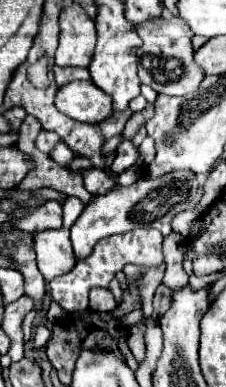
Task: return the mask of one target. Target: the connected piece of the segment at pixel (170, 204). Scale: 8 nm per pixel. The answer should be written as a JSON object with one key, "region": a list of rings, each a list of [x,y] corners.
{"region":[[[182,169],[182,171],[170,171],[156,179],[140,175],[136,183],[128,187],[114,187],[106,195],[92,199],[84,207],[78,221],[72,225],[72,243],[76,259],[86,259],[92,253],[92,247],[106,235],[126,233],[136,227],[152,227],[158,229],[162,235],[170,235],[172,217],[180,211],[194,207],[194,201],[198,199],[198,189],[200,185],[196,181],[196,175],[188,169]]]}

